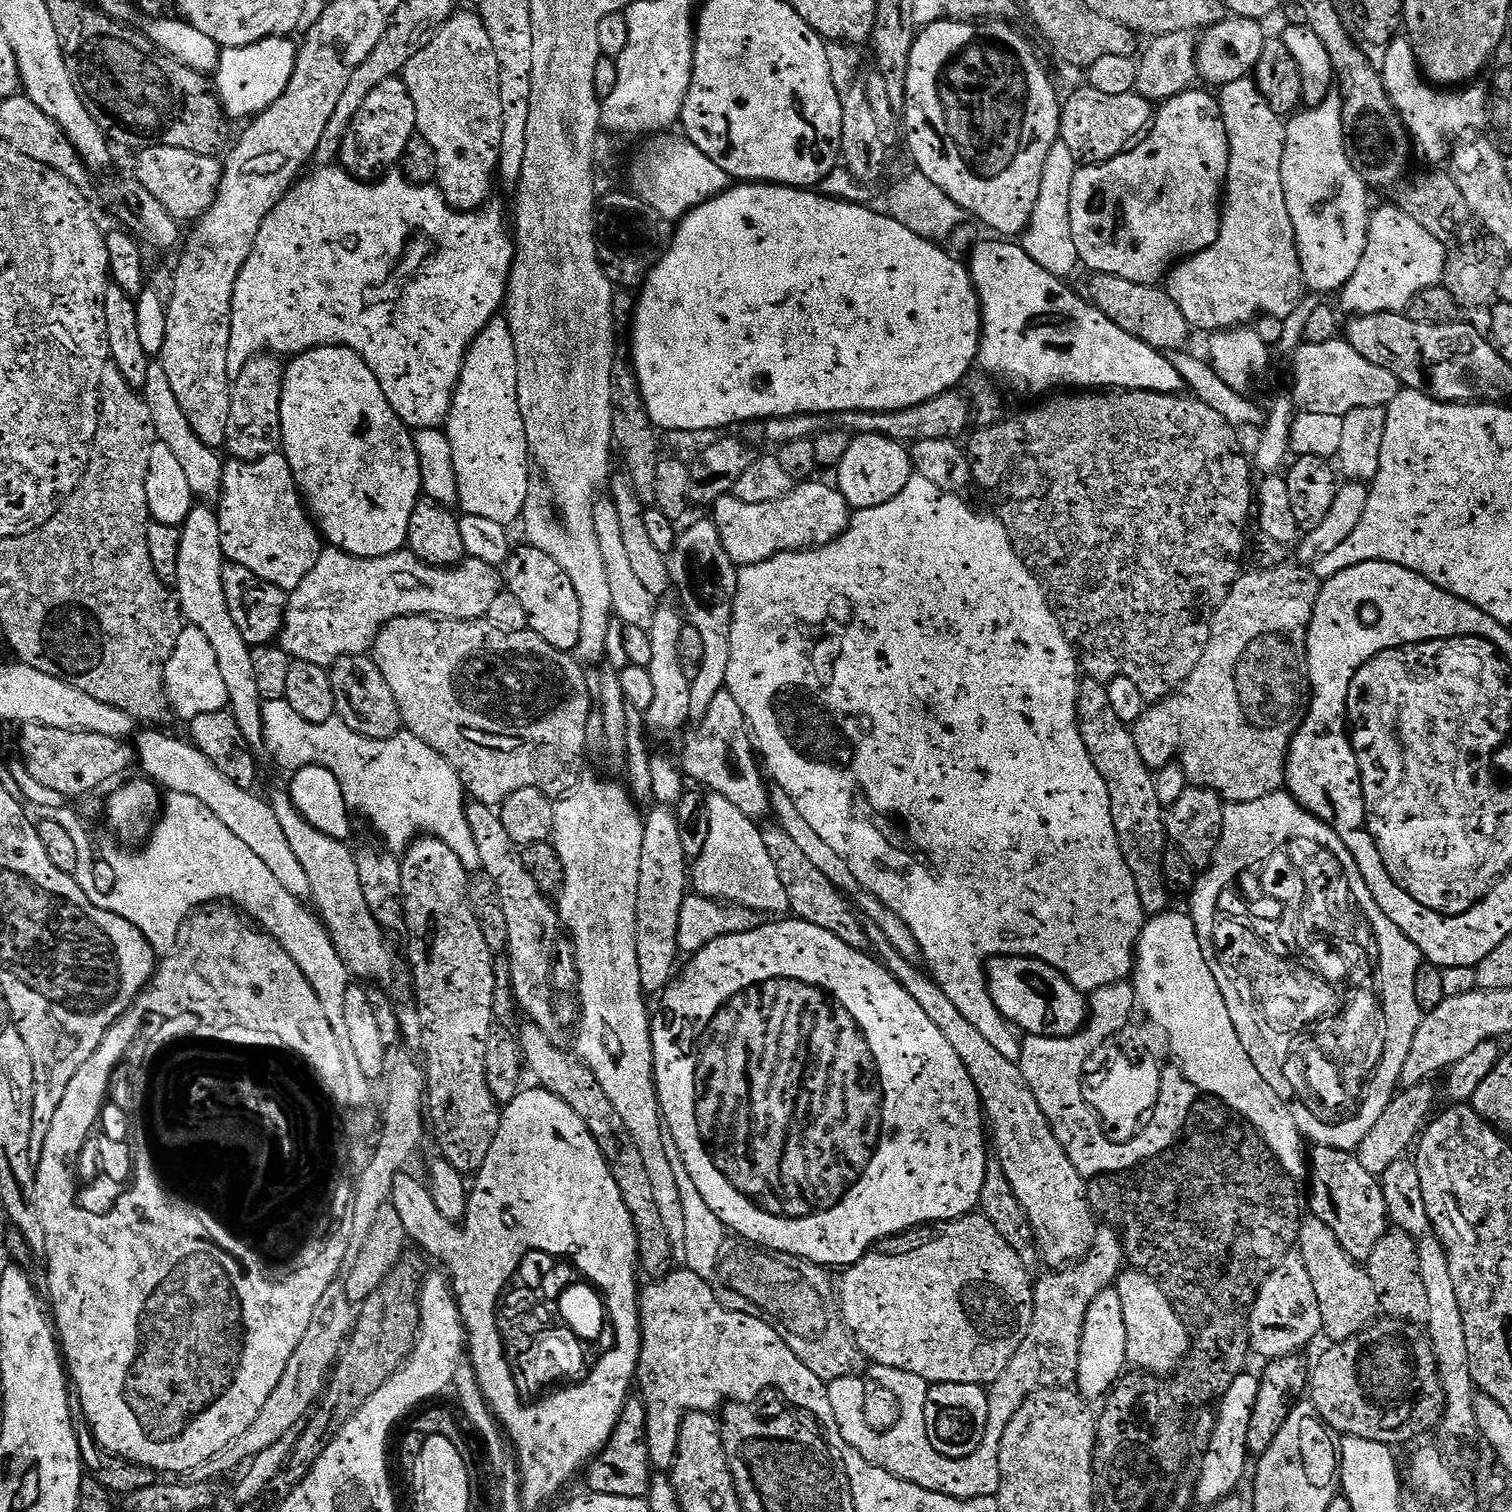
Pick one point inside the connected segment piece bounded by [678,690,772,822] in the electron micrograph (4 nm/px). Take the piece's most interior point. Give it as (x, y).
(720, 754)

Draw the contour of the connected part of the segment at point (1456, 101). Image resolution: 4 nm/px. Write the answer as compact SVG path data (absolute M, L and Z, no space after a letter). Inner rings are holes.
M1397 38L1388 43L1388 47L1383 49L1384 65L1379 65L1378 71L1381 79L1384 80L1384 89L1390 98L1390 102L1396 107L1396 115L1400 118L1400 123L1404 125L1404 131L1410 141L1411 147L1424 160L1429 160L1429 165L1436 166L1439 162L1447 161L1448 153L1457 138L1471 133L1480 123L1485 123L1486 113L1489 111L1489 93L1476 86L1464 86L1459 90L1441 90L1425 80L1416 62L1416 55L1412 53L1410 42L1406 38Z

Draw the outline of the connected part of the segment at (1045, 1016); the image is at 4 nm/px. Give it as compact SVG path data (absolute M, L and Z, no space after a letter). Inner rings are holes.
M993 956L986 964L988 993L1009 1024L1029 1036L1075 1036L1084 1027L1090 1011L1085 993L1080 992L1056 968L1030 956Z

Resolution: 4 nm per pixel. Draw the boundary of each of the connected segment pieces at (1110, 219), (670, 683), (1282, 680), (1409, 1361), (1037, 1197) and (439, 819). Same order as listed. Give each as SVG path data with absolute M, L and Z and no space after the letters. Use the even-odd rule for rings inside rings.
M1192 86L1187 91L1165 100L1155 109L1150 127L1143 133L1139 142L1133 143L1127 150L1121 150L1114 159L1101 164L1085 164L1077 167L1074 180L1070 182L1070 234L1074 234L1074 246L1078 250L1078 258L1089 273L1105 272L1113 278L1126 278L1126 282L1139 284L1156 284L1165 279L1166 273L1181 258L1195 256L1196 253L1214 246L1220 233L1220 213L1222 211L1222 193L1224 179L1228 176L1228 159L1230 146L1226 134L1226 122L1222 122L1220 101L1208 92L1199 92Z
M657 607L648 627L650 647L653 656L650 657L648 673L654 682L654 702L650 702L650 710L646 714L647 727L656 732L676 732L684 723L692 720L690 714L691 680L682 674L682 666L678 666L678 634L682 634L685 621L681 613L672 608ZM677 612L677 613L676 613Z
M1291 562L1279 564L1277 568L1256 568L1245 574L1237 575L1236 580L1228 589L1228 596L1212 615L1212 637L1208 640L1206 650L1198 662L1198 666L1183 684L1170 696L1145 707L1144 713L1131 725L1134 746L1138 746L1138 754L1142 754L1142 762L1147 768L1159 770L1173 763L1180 752L1178 763L1183 768L1189 785L1197 788L1209 788L1220 795L1220 799L1228 804L1254 802L1271 792L1279 792L1285 787L1284 762L1288 757L1288 746L1297 730L1298 721L1302 716L1302 700L1300 695L1306 692L1306 643L1308 640L1308 622L1312 618L1312 607L1316 604L1316 595L1320 592L1321 581L1316 579L1311 567L1297 566Z
M1380 1318L1350 1338L1335 1341L1328 1347L1332 1348L1326 1349L1308 1368L1306 1396L1317 1416L1333 1433L1341 1437L1357 1436L1370 1442L1397 1446L1415 1436L1426 1435L1435 1424L1437 1427L1441 1423L1444 1391L1436 1370L1432 1343L1419 1323Z
M869 923L866 929L871 951L884 965L884 969L900 983L906 994L910 994L910 998L914 998L914 1002L918 1002L918 1007L929 1016L934 1026L938 1026L946 1042L950 1042L954 1054L962 1058L962 1066L966 1066L966 1074L970 1074L980 1099L991 1147L992 1144L996 1147L994 1159L1006 1174L1006 1182L1010 1182L1010 1190L1014 1190L1014 1198L1018 1198L1032 1227L1032 1238L1036 1242L1039 1259L1045 1260L1047 1267L1052 1270L1059 1270L1081 1259L1092 1244L1092 1235L1098 1227L1094 1213L1088 1207L1086 1180L1080 1175L1078 1165L1058 1142L1019 1063L1004 1057L961 1014L958 1006L950 1002L942 986L938 986L938 982L923 967L907 961L894 950L878 926Z
M285 699L281 700L265 700L264 706L264 748L266 752L272 755L272 760L276 764L281 764L287 770L295 770L297 768L305 768L306 766L322 766L326 770L330 770L330 774L334 774L334 778L338 778L338 786L342 786L342 794L346 798L349 809L357 817L365 816L372 823L372 828L381 836L379 839L387 846L391 852L403 854L408 851L409 844L417 839L421 834L427 834L438 838L442 842L446 842L446 846L450 846L450 850L454 850L454 854L458 854L458 862L462 862L462 866L469 870L480 868L480 858L478 856L478 842L474 842L474 834L470 830L470 822L468 821L468 813L466 811L466 793L464 791L464 783L458 778L456 768L450 766L450 762L446 762L446 758L442 758L442 754L438 754L438 750L430 750L430 746L426 746L426 742L422 742L422 738L418 738L414 733L407 730L401 730L397 736L391 736L385 740L371 740L362 734L358 734L354 730L350 730L350 726L346 726L346 722L339 718L333 718L325 722L325 724L315 724L314 722L306 722L306 718L302 718L302 714L297 714L294 706L290 706Z

